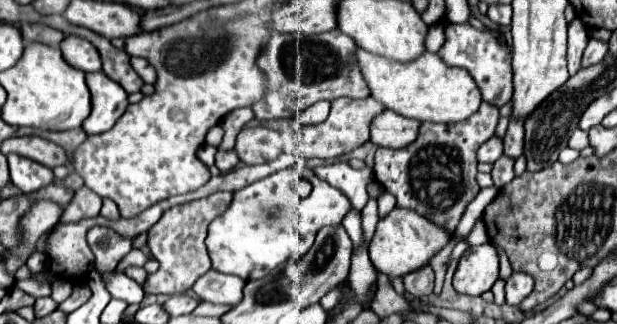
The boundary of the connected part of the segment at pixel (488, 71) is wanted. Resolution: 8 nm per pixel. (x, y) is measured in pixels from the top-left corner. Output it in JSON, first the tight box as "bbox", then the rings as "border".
{"bbox":[438,23,512,107],"border":[[[462,23],[462,25],[448,25],[446,27],[446,43],[444,47],[438,51],[438,55],[452,67],[462,67],[466,69],[478,89],[482,91],[482,97],[484,101],[488,101],[490,105],[494,107],[502,107],[510,101],[512,97],[512,69],[510,69],[510,49],[508,45],[502,45],[500,43],[500,37],[498,37],[498,31],[492,31],[492,29],[486,29],[486,31],[480,31],[480,29],[474,29],[472,25],[468,23]]]}

